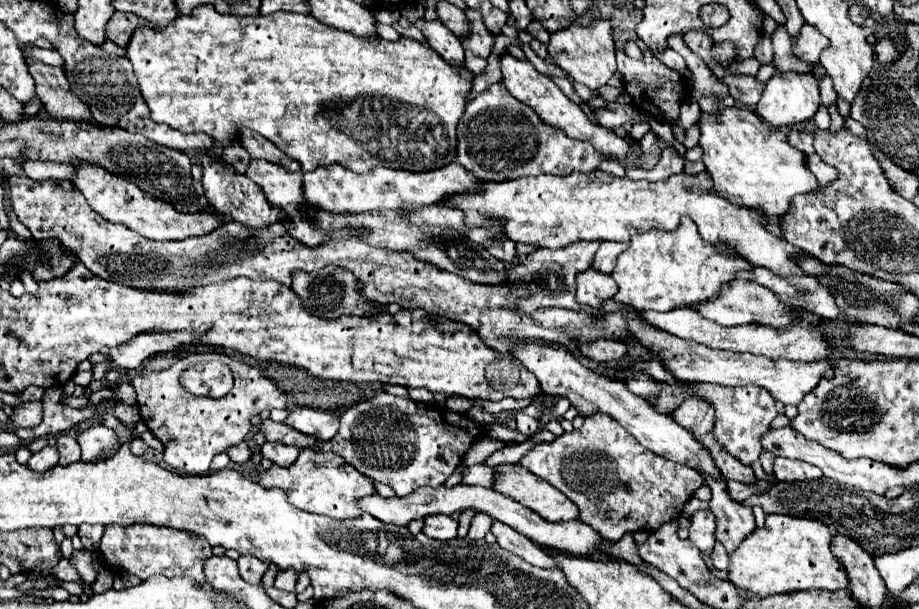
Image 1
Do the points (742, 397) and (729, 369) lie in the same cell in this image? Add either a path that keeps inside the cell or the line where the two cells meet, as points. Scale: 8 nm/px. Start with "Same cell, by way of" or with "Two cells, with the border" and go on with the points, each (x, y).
Two cells, with the border (676, 379), (683, 380), (684, 384), (710, 383), (727, 387), (755, 385), (755, 387), (765, 388), (774, 397), (774, 400), (777, 401)

